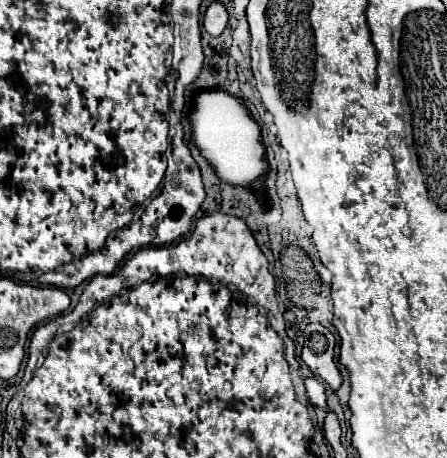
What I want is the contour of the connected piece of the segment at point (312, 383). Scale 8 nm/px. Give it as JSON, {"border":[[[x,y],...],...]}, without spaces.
{"border":[[[306,378],[304,382],[306,382],[306,392],[308,392],[310,402],[312,402],[316,408],[326,410],[326,394],[324,394],[324,386],[322,386],[316,378]]]}

